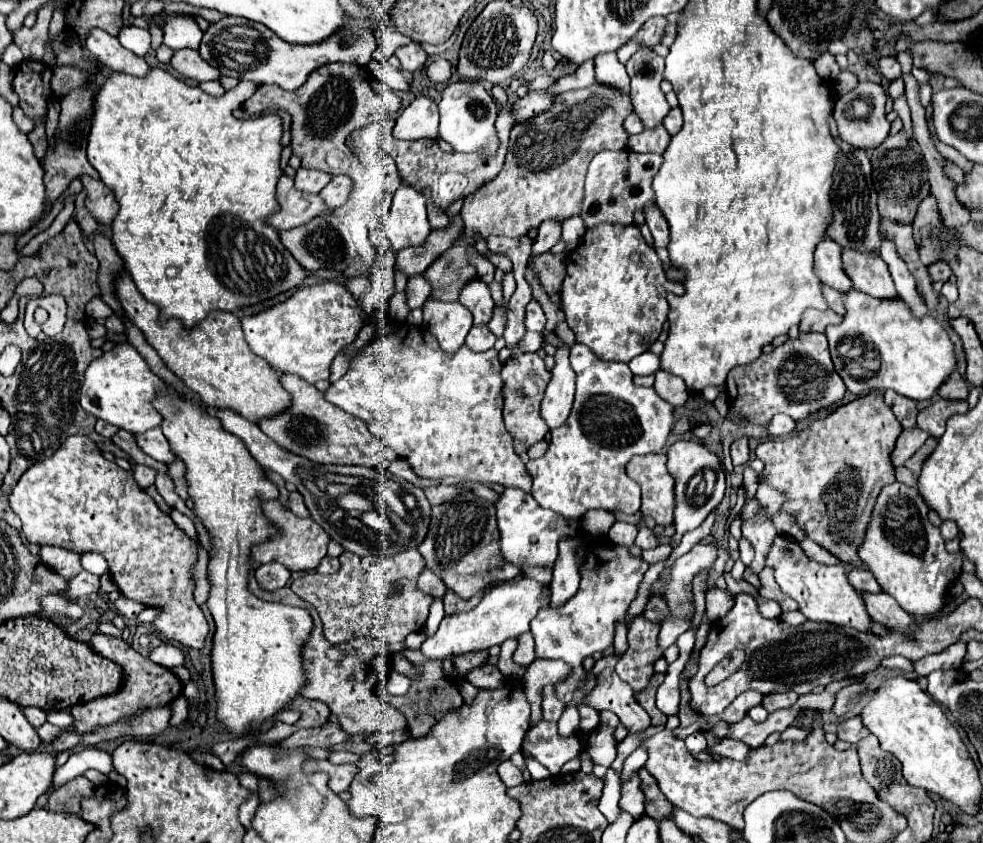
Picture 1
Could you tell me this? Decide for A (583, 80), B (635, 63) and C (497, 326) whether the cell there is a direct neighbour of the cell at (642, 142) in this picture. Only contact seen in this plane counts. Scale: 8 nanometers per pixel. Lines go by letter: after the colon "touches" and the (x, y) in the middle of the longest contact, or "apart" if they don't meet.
A: apart
B: touches (653, 127)
C: apart

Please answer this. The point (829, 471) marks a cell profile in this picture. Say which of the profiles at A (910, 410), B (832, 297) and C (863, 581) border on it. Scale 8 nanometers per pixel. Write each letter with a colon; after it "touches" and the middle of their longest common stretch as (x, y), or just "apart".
A: touches (893, 411)
B: apart
C: touches (856, 566)

